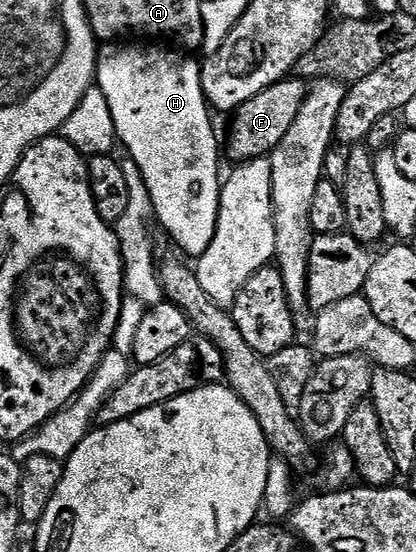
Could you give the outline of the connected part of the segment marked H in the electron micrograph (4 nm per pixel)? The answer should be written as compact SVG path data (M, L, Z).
M160 44L132 45L136 46L124 46L99 59L95 85L106 96L106 104L110 104L110 116L114 116L119 145L128 149L127 157L138 164L146 180L155 221L164 225L165 232L176 241L181 255L189 254L184 256L195 260L204 255L206 248L210 248L210 240L214 240L222 185L222 146L216 143L216 130L212 127L211 118L213 115L204 96L200 79L201 63L195 62L192 56L179 58L175 49Z

